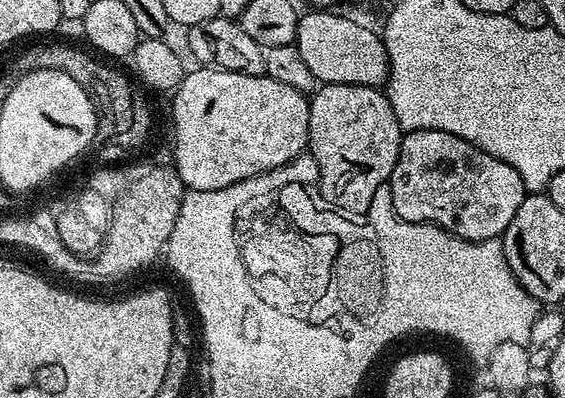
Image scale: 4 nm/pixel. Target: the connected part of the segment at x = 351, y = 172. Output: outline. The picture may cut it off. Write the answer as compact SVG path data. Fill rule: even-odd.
M323 83L309 96L310 112L308 113L308 153L314 159L316 168L316 191L323 203L351 216L362 217L370 210L370 202L376 193L376 189L387 186L390 181L390 174L396 165L396 157L400 153L402 126L396 121L396 113L392 113L392 105L386 99L385 94L379 88L365 87L364 85L348 85L347 83Z

